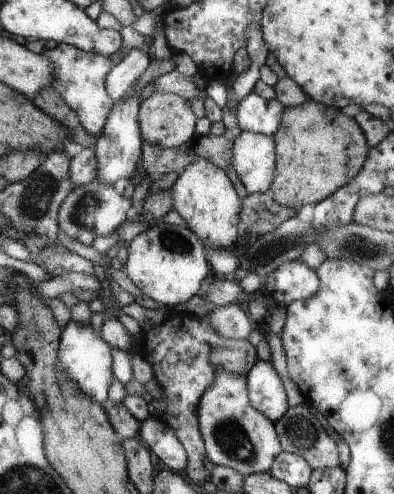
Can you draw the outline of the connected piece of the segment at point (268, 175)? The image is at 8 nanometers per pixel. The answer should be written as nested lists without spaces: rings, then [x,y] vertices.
[[[241,132],[232,147],[230,165],[249,194],[269,191],[276,173],[276,140],[272,135]]]

